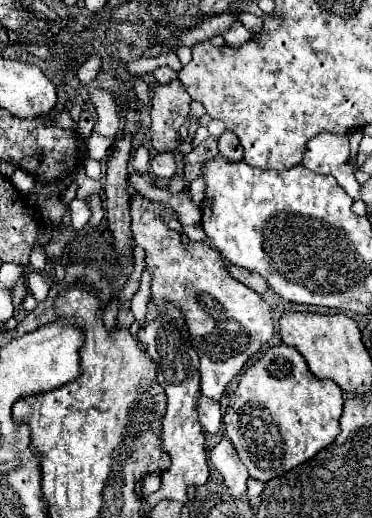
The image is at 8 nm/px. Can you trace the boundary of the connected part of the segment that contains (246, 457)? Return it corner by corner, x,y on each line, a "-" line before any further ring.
286,344
274,346
262,354
240,378
234,396
230,398
224,414
224,432
232,440
240,460
246,464
252,478
260,482
268,482
288,470
304,464
304,460
318,454
322,448
332,444
340,434
338,420
342,416
344,398
340,386
332,380
318,380
308,370
306,360
298,354
296,348

